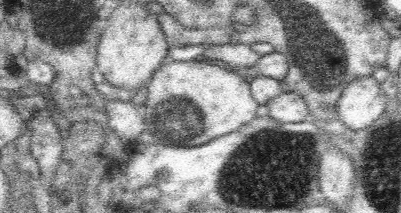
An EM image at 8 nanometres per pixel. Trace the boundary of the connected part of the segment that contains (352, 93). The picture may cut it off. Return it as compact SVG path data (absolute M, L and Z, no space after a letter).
M371 75L359 77L345 87L343 97L339 97L339 117L349 129L365 129L385 111L385 97L381 93L381 83Z

